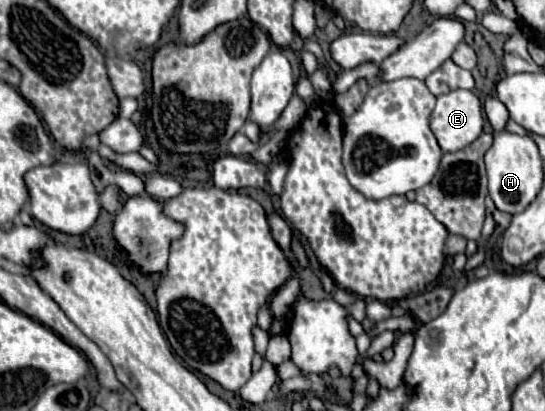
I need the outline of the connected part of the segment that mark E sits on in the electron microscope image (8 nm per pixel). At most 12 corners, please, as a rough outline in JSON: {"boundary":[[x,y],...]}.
{"boundary":[[471,90],[437,96],[429,126],[443,152],[483,132]]}

